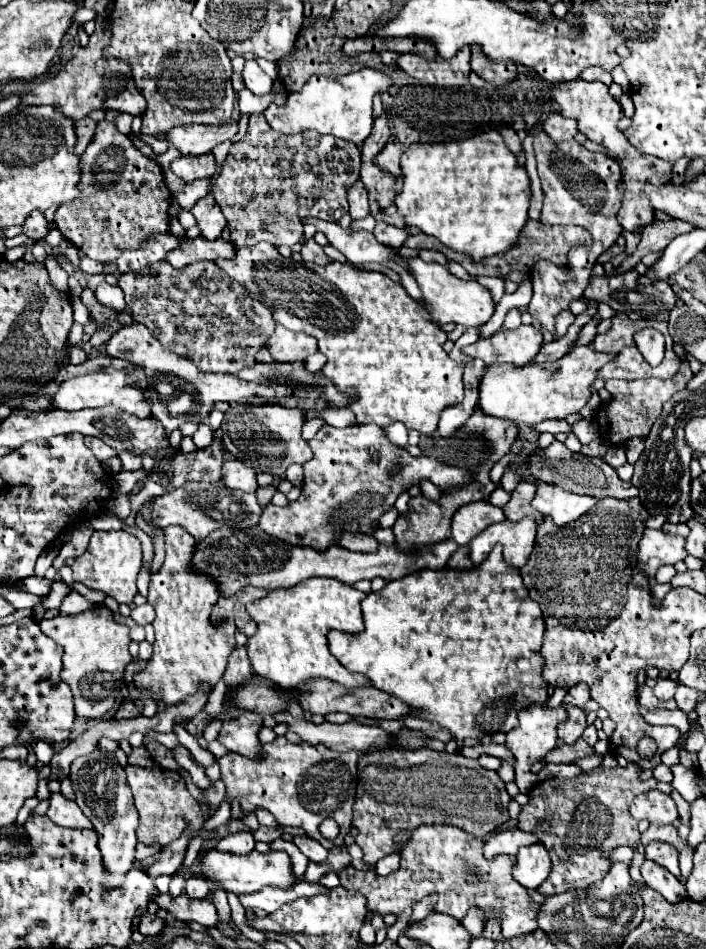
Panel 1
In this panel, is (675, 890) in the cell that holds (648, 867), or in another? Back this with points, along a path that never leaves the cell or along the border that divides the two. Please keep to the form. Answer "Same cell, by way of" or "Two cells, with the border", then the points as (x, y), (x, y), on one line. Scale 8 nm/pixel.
Same cell, by way of (648, 877), (670, 887)

